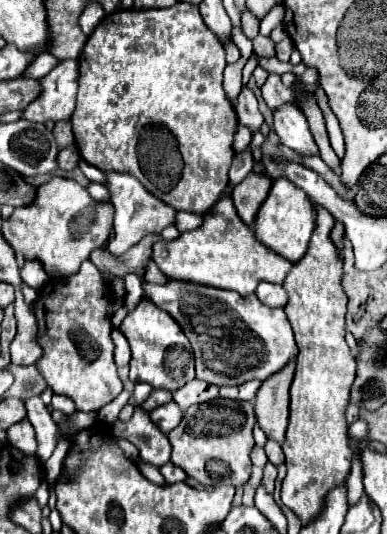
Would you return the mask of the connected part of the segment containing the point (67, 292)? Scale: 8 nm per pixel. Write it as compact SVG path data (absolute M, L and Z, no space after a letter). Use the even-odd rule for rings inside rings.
M90 260L68 278L50 280L38 292L38 300L34 302L38 342L44 350L36 368L54 394L64 394L74 400L78 412L98 412L122 392L122 382L116 374L112 354L112 322L106 318L108 304L110 284L102 280L98 268Z

